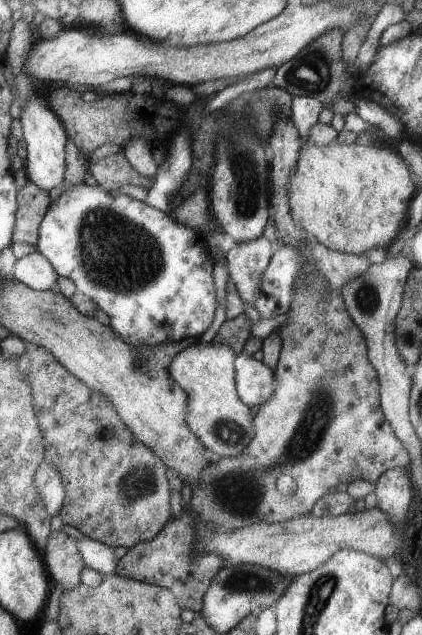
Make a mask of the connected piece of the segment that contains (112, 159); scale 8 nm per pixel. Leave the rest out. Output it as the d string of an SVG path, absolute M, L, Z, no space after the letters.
M123 149L103 159L89 161L88 173L93 175L97 185L110 192L128 185L150 188L154 184L131 166Z

